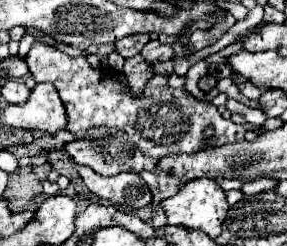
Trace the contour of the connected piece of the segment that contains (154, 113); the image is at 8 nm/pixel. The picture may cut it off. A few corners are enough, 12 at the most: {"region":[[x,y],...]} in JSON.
{"region":[[39,40],[25,62],[51,82],[75,136],[117,126],[149,158],[223,146],[243,124],[153,74],[135,98],[117,74]]}

